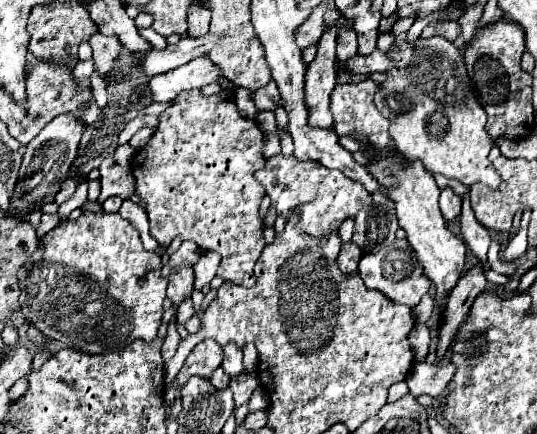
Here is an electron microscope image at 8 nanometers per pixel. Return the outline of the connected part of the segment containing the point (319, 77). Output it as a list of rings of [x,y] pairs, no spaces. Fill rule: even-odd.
[[[340,18],[334,26],[324,30],[318,42],[318,54],[308,64],[306,72],[306,106],[310,108],[310,124],[318,128],[334,126],[328,104],[330,92],[336,86],[336,38],[342,26],[352,26],[352,22],[348,22],[348,18]]]

